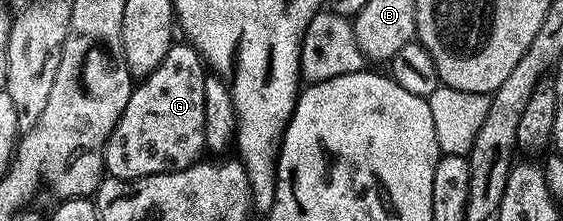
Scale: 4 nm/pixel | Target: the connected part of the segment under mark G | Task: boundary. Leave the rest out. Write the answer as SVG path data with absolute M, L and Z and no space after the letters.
M185 42L174 43L159 62L158 68L134 87L123 114L105 143L105 170L109 176L117 176L120 180L138 180L140 176L177 172L180 168L189 168L202 159L201 151L204 153L207 148L203 102L203 82L207 72L206 69L201 69L201 63L203 60L196 48Z

